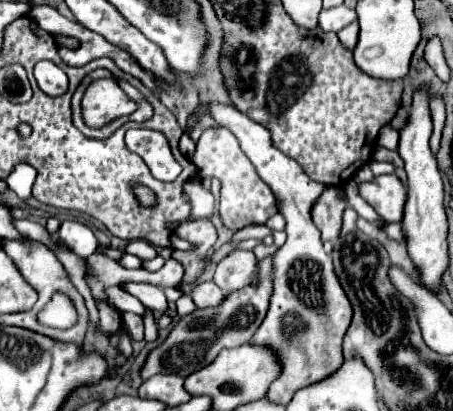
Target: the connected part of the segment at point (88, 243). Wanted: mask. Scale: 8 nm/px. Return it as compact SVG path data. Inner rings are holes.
M72 219L62 221L58 235L82 259L88 259L98 247L98 241L96 241L92 229L88 229L84 223L78 223Z

